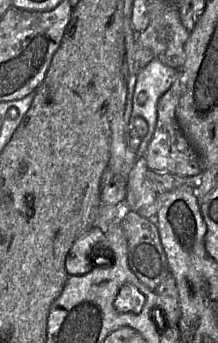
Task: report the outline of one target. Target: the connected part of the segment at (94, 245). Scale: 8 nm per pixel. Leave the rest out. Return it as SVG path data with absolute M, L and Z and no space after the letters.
M94 227L81 235L73 244L65 262L69 276L84 275L90 272L98 261L98 253L104 250L106 230Z

